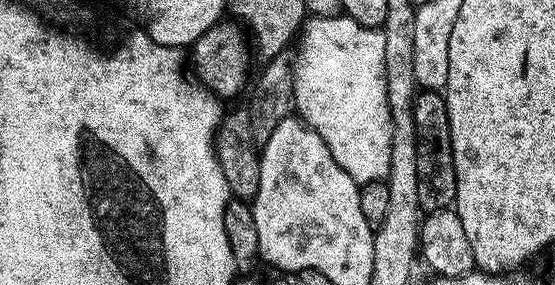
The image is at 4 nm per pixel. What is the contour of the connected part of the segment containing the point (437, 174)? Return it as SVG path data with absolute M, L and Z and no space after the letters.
M436 91L417 92L412 100L414 135L416 136L416 166L418 167L418 203L425 214L447 209L456 200L454 155L450 143L450 123L446 103Z

